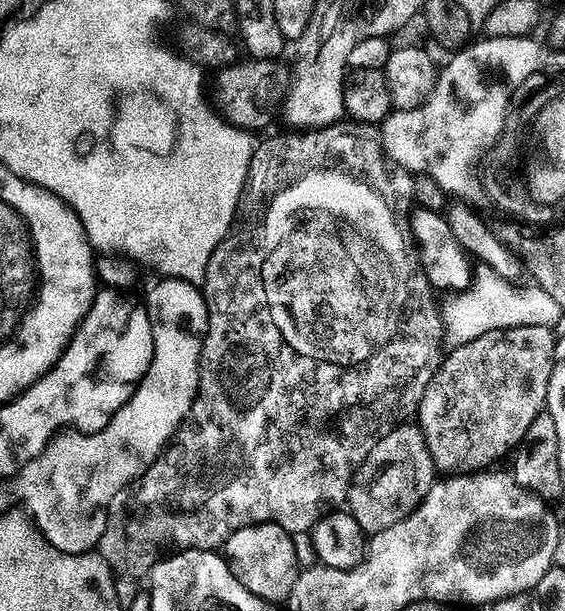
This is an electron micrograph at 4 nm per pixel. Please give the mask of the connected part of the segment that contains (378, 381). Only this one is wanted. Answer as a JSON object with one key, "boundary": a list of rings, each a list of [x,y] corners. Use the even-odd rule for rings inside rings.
{"boundary":[[[340,121],[329,127],[287,134],[291,135],[271,135],[256,146],[249,165],[247,186],[243,189],[239,210],[235,213],[235,222],[209,257],[201,284],[203,299],[207,302],[207,331],[203,334],[199,388],[195,400],[175,430],[173,441],[163,448],[135,482],[121,489],[107,502],[105,533],[101,533],[97,551],[111,570],[120,576],[146,576],[161,556],[172,549],[213,551],[222,548],[234,531],[249,525],[276,523],[295,537],[299,537],[302,531],[303,534],[310,532],[320,515],[336,505],[346,504],[351,476],[379,438],[385,427],[383,422],[394,413],[395,406],[402,399],[411,405],[418,404],[423,387],[431,379],[433,364],[440,354],[441,315],[431,297],[433,288],[419,263],[419,251],[411,236],[409,210],[413,205],[412,172],[405,167],[389,166],[376,128],[370,123]],[[386,235],[387,251],[379,251]]]}

